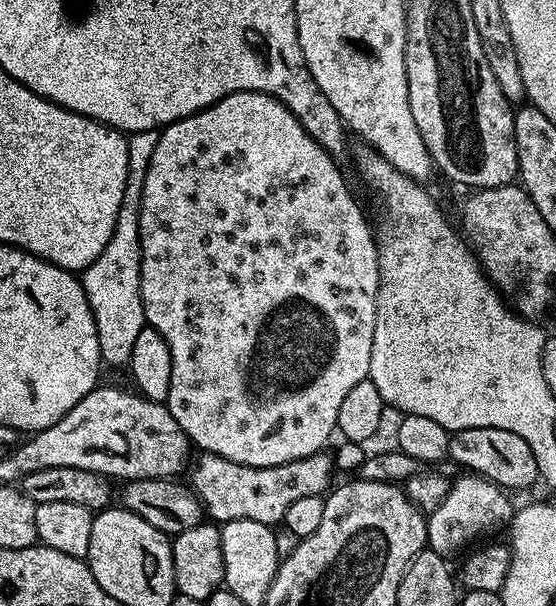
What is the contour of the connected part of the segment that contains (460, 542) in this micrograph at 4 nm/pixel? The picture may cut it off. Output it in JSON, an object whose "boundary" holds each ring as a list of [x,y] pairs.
{"boundary":[[[473,473],[460,475],[451,482],[444,501],[440,501],[437,509],[429,512],[426,520],[426,542],[429,550],[447,557],[453,557],[457,551],[465,552],[471,545],[490,537],[485,535],[500,530],[502,526],[505,528],[516,512],[516,504],[514,505],[506,496],[509,494],[498,484],[485,479],[483,475]]]}

